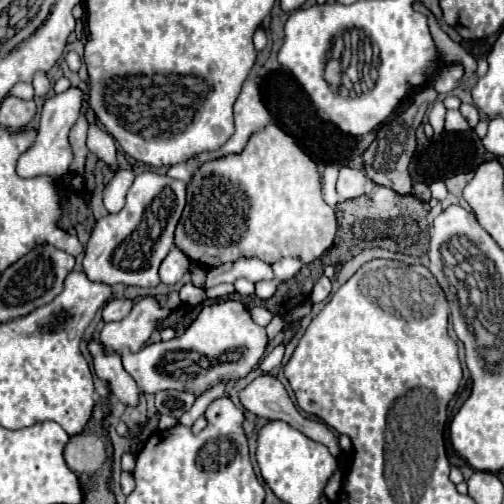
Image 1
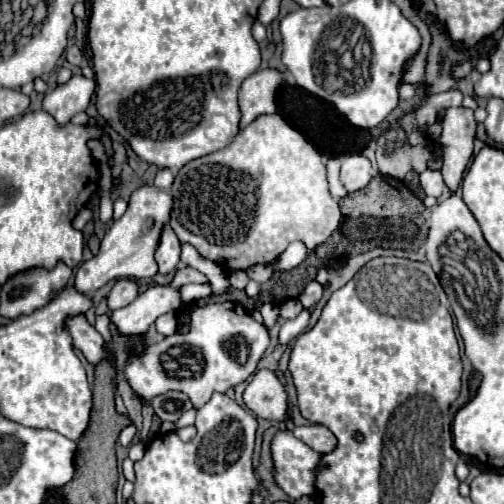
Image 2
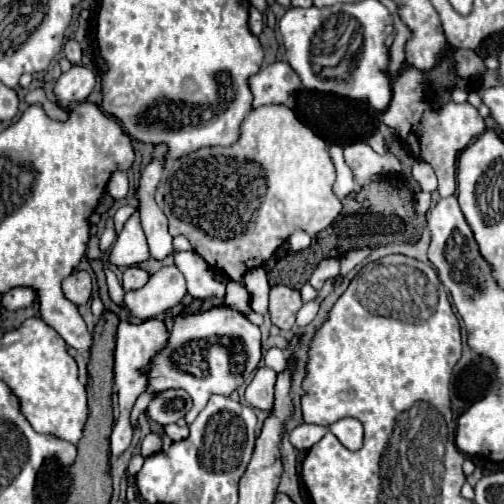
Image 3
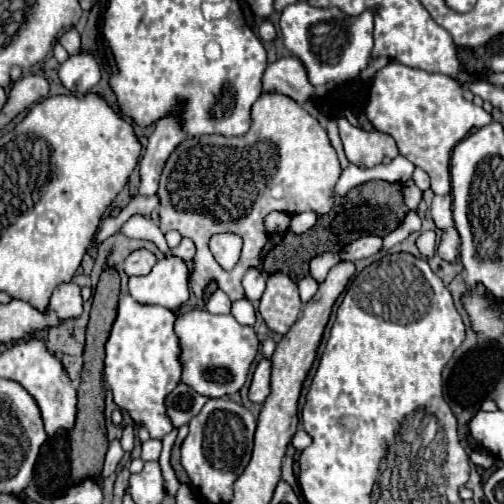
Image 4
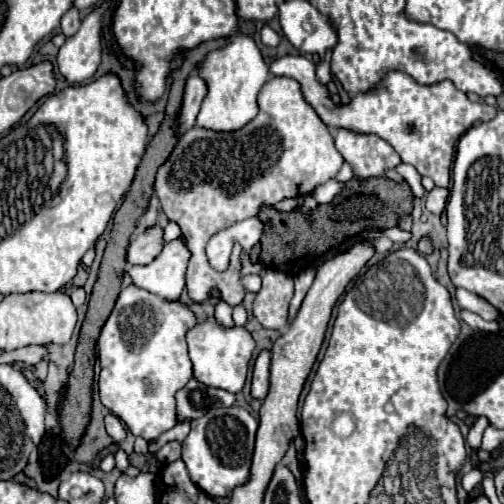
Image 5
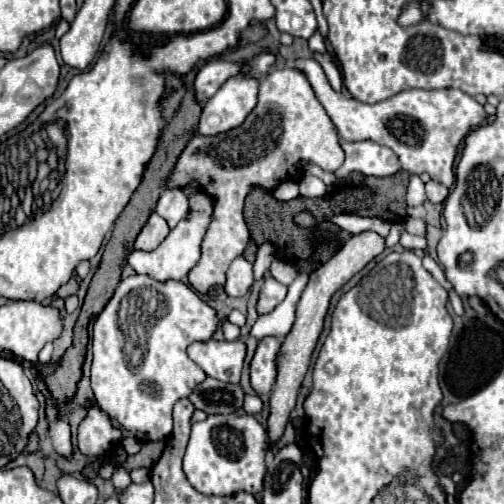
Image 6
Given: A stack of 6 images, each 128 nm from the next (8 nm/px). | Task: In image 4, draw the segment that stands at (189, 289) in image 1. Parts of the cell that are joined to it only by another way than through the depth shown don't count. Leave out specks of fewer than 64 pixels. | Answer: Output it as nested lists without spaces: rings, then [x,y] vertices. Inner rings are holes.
[[[132,216],[120,230],[122,234],[126,234],[128,238],[142,238],[142,240],[150,240],[158,246],[160,252],[170,254],[168,244],[164,240],[164,234],[160,232],[158,224],[152,222],[148,216]],[[216,290],[216,292],[210,296],[210,300],[206,302],[206,308],[208,308],[208,312],[212,312],[212,314],[230,314],[232,302],[230,302],[230,298],[228,298],[224,292]]]

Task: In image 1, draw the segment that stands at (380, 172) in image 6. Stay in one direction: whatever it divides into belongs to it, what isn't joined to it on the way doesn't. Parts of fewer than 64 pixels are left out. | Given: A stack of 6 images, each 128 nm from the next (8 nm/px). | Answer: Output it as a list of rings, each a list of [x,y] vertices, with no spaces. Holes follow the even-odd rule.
[[[350,166],[340,168],[340,176],[336,184],[340,200],[350,200],[350,198],[368,194],[372,190],[371,185],[372,183],[362,168],[350,168]]]

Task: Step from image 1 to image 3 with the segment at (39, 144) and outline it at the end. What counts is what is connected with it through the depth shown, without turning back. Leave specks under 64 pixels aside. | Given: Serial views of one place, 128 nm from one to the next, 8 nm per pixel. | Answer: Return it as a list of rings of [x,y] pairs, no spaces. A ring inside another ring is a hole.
[[[72,66],[68,72],[64,72],[54,88],[54,94],[58,98],[60,106],[66,106],[70,102],[82,102],[88,98],[88,94],[96,86],[96,74],[86,66]]]

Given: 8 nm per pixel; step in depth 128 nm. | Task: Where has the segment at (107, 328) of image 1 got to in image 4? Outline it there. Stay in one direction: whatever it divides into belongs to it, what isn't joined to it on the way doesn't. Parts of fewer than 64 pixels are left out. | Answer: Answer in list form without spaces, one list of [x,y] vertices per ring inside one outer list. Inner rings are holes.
[[[164,256],[154,264],[150,274],[132,276],[128,288],[134,300],[142,304],[158,304],[170,310],[186,304],[188,290],[188,266],[178,256]]]

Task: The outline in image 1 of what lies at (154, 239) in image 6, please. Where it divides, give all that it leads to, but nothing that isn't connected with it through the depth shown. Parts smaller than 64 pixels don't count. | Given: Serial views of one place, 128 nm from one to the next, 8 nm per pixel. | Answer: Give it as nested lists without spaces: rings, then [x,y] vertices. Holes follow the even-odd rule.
[[[112,298],[106,302],[104,310],[102,310],[102,318],[106,322],[112,322],[112,320],[122,320],[130,310],[132,310],[132,300],[130,298]]]

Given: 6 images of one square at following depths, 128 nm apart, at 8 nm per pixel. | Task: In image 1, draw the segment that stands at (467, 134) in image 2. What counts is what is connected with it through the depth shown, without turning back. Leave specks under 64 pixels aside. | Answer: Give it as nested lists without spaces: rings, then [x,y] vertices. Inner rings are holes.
[[[448,110],[448,132],[466,132],[466,130],[470,130],[470,124],[460,114],[460,110]]]

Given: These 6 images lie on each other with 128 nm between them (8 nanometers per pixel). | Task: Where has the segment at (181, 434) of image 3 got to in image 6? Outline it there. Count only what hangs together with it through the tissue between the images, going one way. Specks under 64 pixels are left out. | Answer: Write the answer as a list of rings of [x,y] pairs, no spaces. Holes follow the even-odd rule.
[[[132,274],[124,278],[104,310],[94,320],[92,334],[92,370],[90,382],[98,406],[126,430],[130,430],[140,442],[166,440],[172,432],[172,408],[180,398],[188,398],[192,390],[206,380],[206,372],[196,366],[186,350],[192,342],[206,342],[214,336],[220,318],[212,306],[208,306],[196,290],[182,280],[158,282],[148,274]]]

